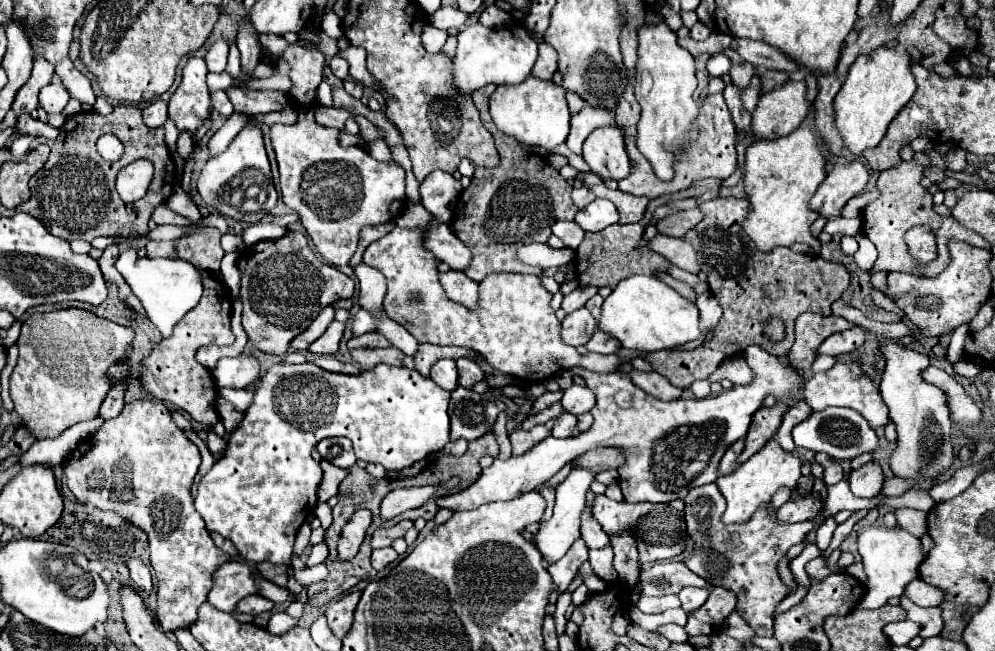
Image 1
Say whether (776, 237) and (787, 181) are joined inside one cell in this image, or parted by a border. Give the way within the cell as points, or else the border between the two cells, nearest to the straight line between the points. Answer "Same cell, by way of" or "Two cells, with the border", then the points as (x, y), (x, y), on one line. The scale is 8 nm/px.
Same cell, by way of (783, 209)

